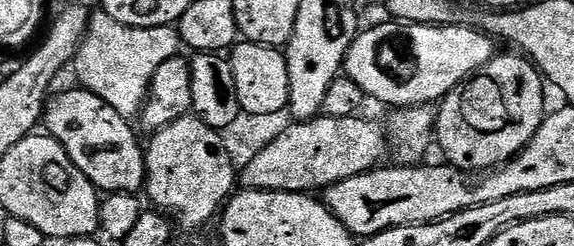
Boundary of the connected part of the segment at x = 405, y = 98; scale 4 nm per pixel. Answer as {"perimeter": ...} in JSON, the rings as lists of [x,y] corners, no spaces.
{"perimeter":[[[386,19],[383,25],[363,28],[346,56],[345,76],[351,77],[367,98],[407,109],[411,105],[434,105],[456,86],[470,80],[495,57],[495,38],[468,25],[407,25]]]}

